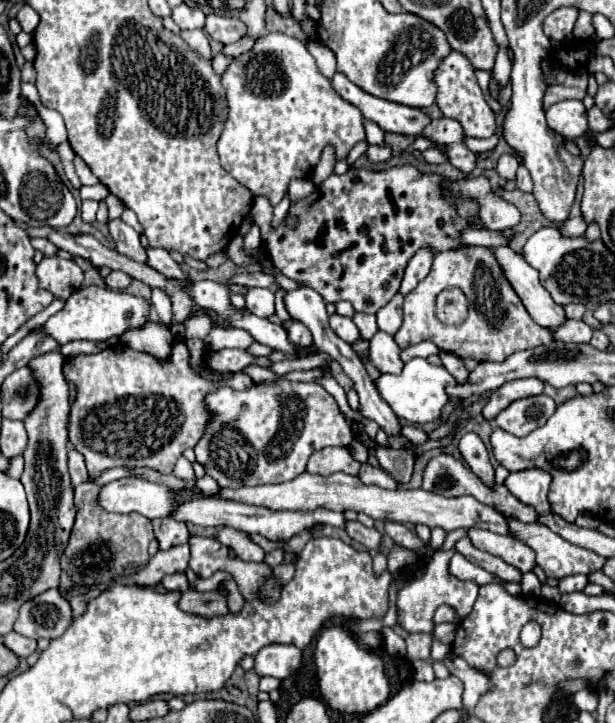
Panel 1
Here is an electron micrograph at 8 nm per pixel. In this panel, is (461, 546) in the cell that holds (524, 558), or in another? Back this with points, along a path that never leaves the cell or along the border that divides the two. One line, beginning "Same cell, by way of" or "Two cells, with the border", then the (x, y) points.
Two cells, with the border (467, 536), (474, 547), (500, 557), (500, 559), (513, 565), (521, 572)

